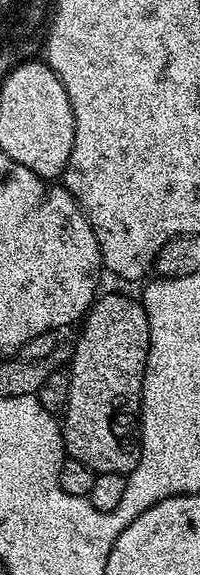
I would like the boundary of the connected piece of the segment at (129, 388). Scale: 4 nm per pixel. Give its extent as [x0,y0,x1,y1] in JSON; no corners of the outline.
[62,293,150,474]

